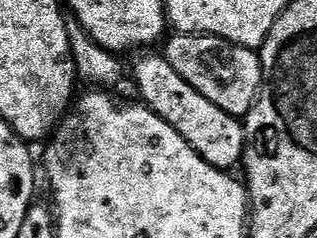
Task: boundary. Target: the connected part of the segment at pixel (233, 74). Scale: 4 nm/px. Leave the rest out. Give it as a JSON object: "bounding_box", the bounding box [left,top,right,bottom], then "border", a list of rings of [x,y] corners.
{"bounding_box":[164,33,262,117],"border":[[[174,33],[165,43],[164,54],[168,65],[172,65],[172,69],[176,69],[176,73],[180,73],[180,77],[196,89],[196,93],[208,97],[212,105],[235,117],[245,117],[252,109],[262,84],[262,61],[257,50],[229,43],[227,39],[215,35]]]}

